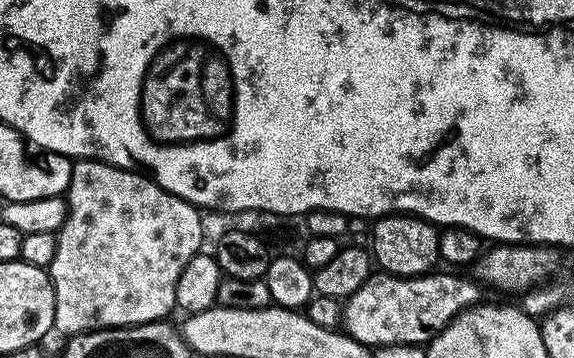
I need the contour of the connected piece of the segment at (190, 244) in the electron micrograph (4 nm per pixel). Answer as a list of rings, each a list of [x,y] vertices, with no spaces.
[[[89,157],[76,159],[72,162],[72,178],[68,184],[66,194],[68,202],[68,214],[62,223],[59,233],[56,234],[56,250],[52,264],[46,272],[52,279],[54,287],[54,299],[56,300],[55,332],[63,335],[75,335],[78,333],[90,333],[94,329],[120,329],[124,325],[141,325],[151,321],[163,321],[169,316],[168,312],[176,309],[176,292],[178,291],[178,275],[182,275],[182,267],[194,259],[194,255],[201,252],[204,241],[204,221],[201,210],[192,205],[186,199],[166,191],[153,181],[151,177],[138,173],[134,169],[123,169],[117,165],[111,165],[105,161],[95,161]]]

